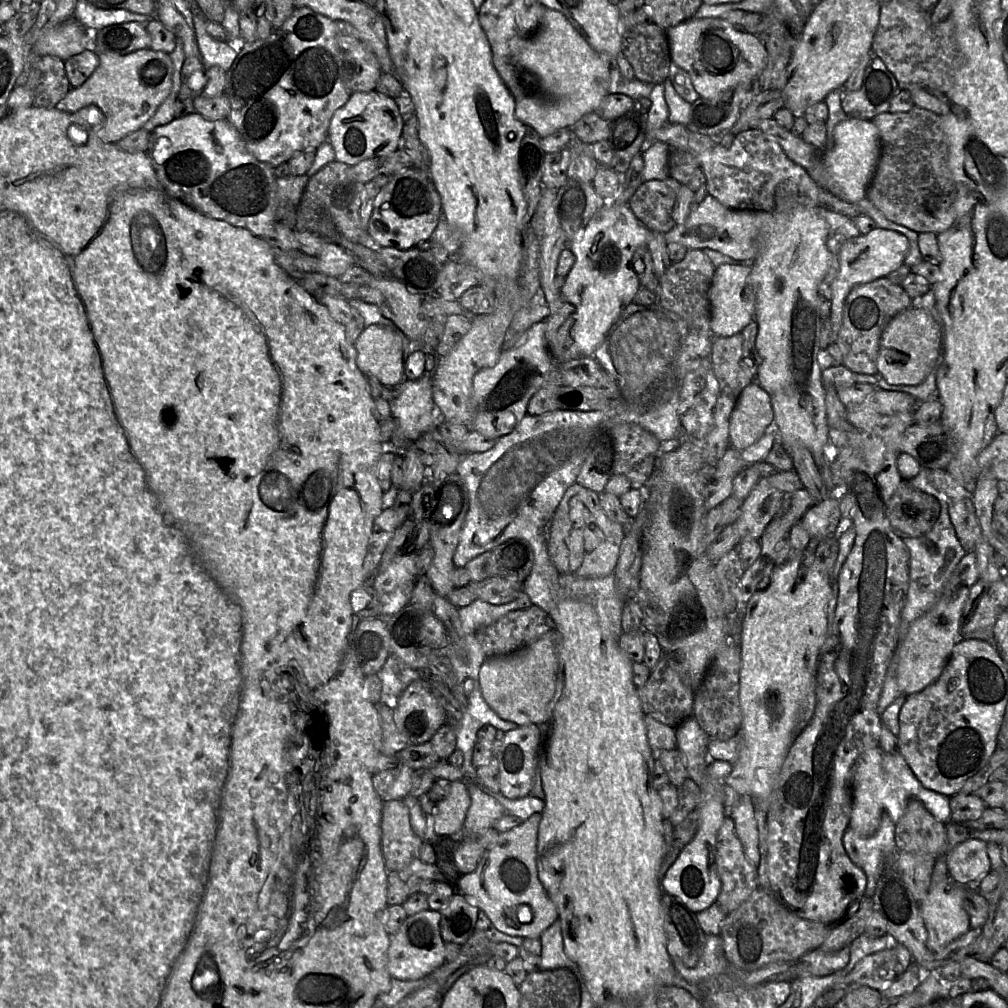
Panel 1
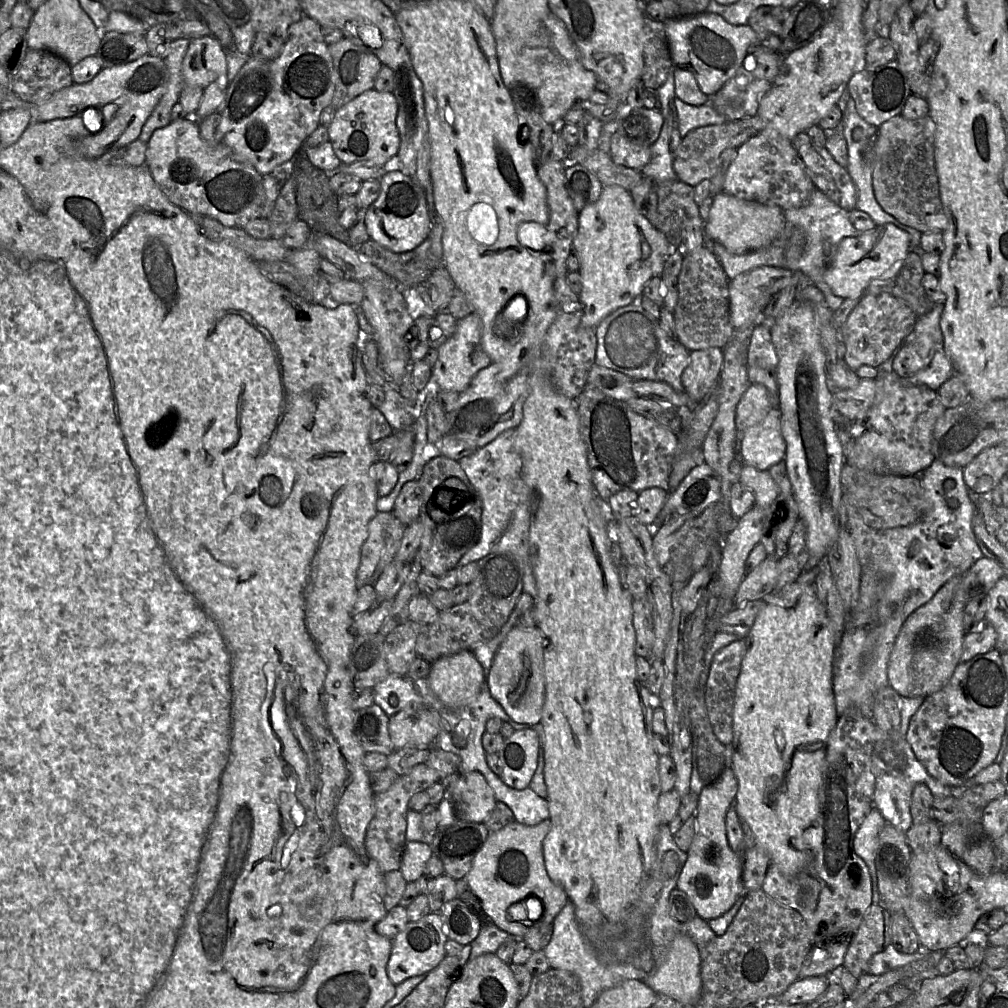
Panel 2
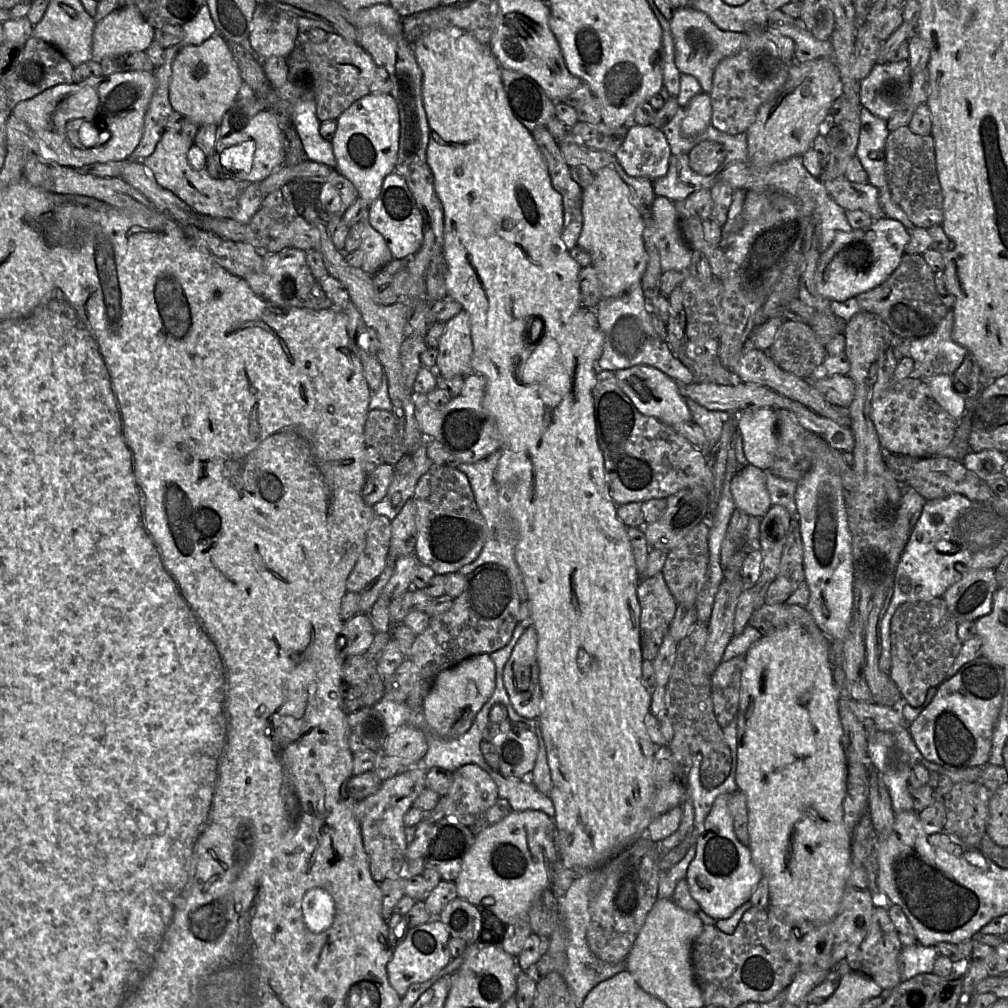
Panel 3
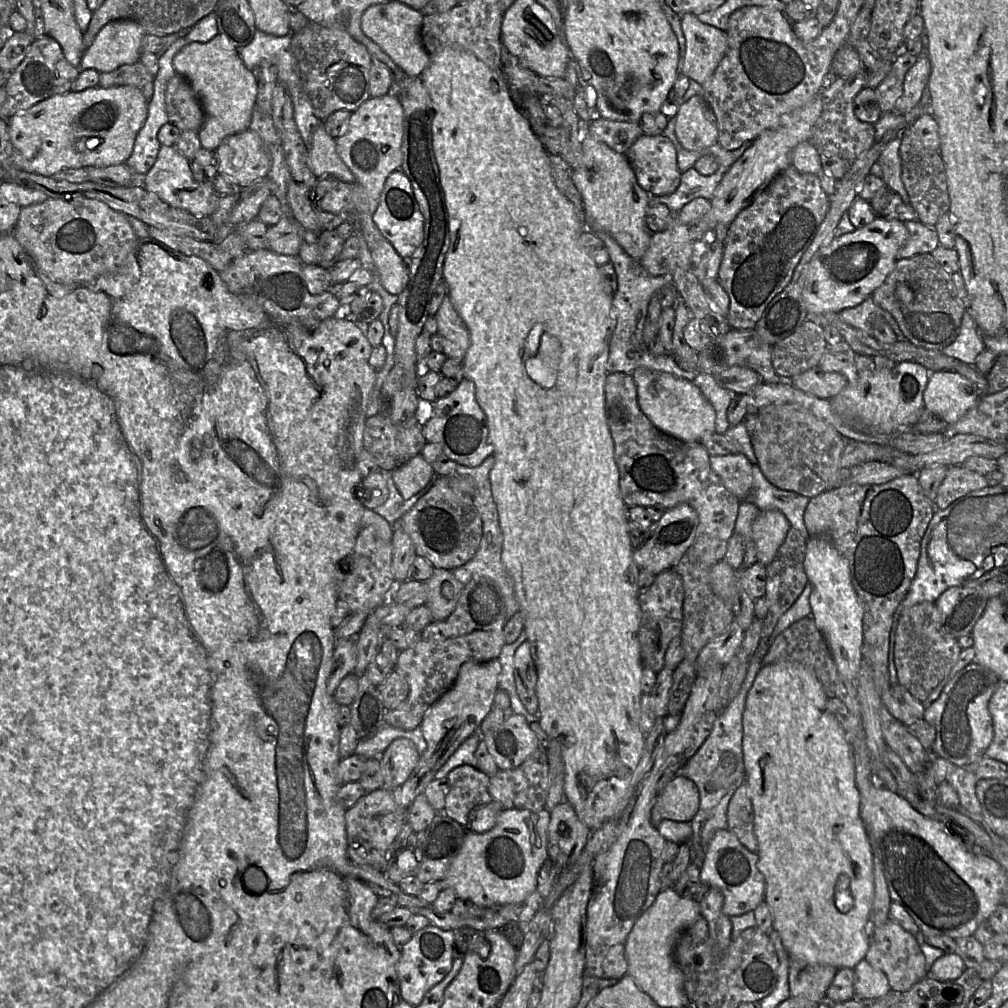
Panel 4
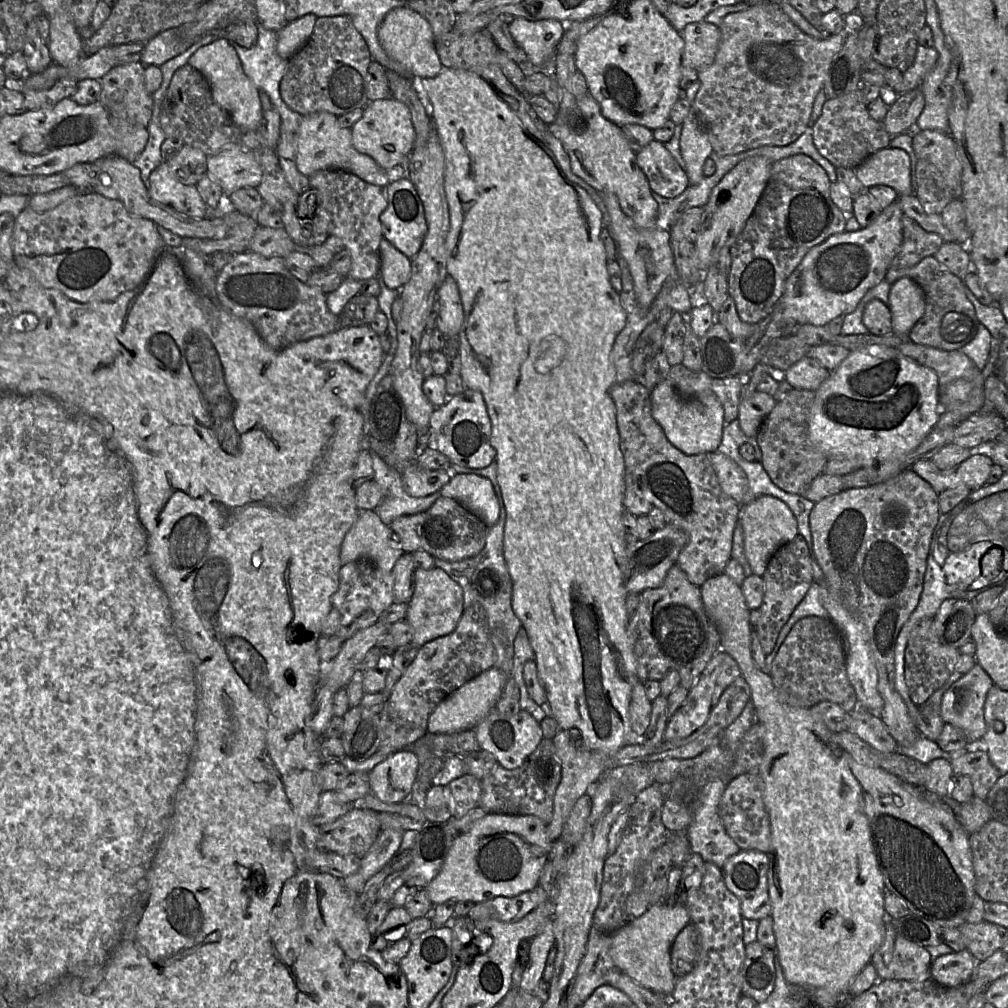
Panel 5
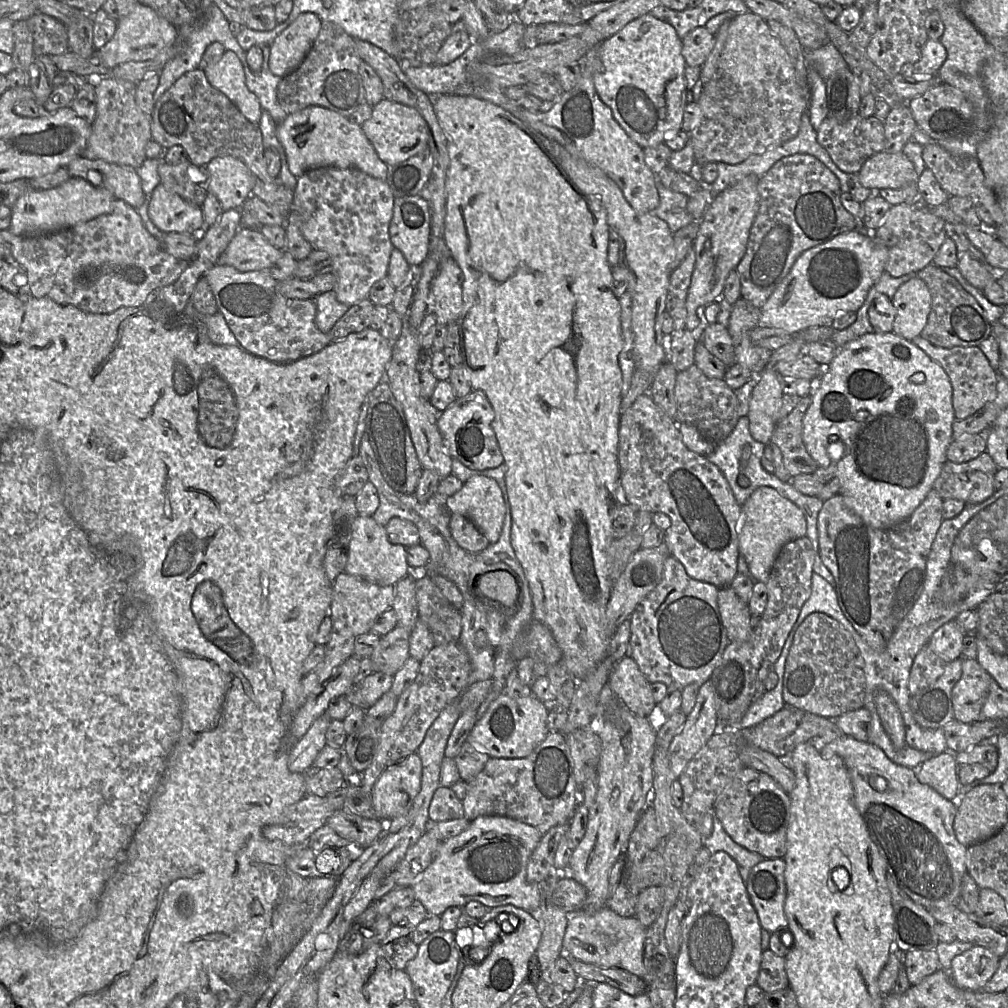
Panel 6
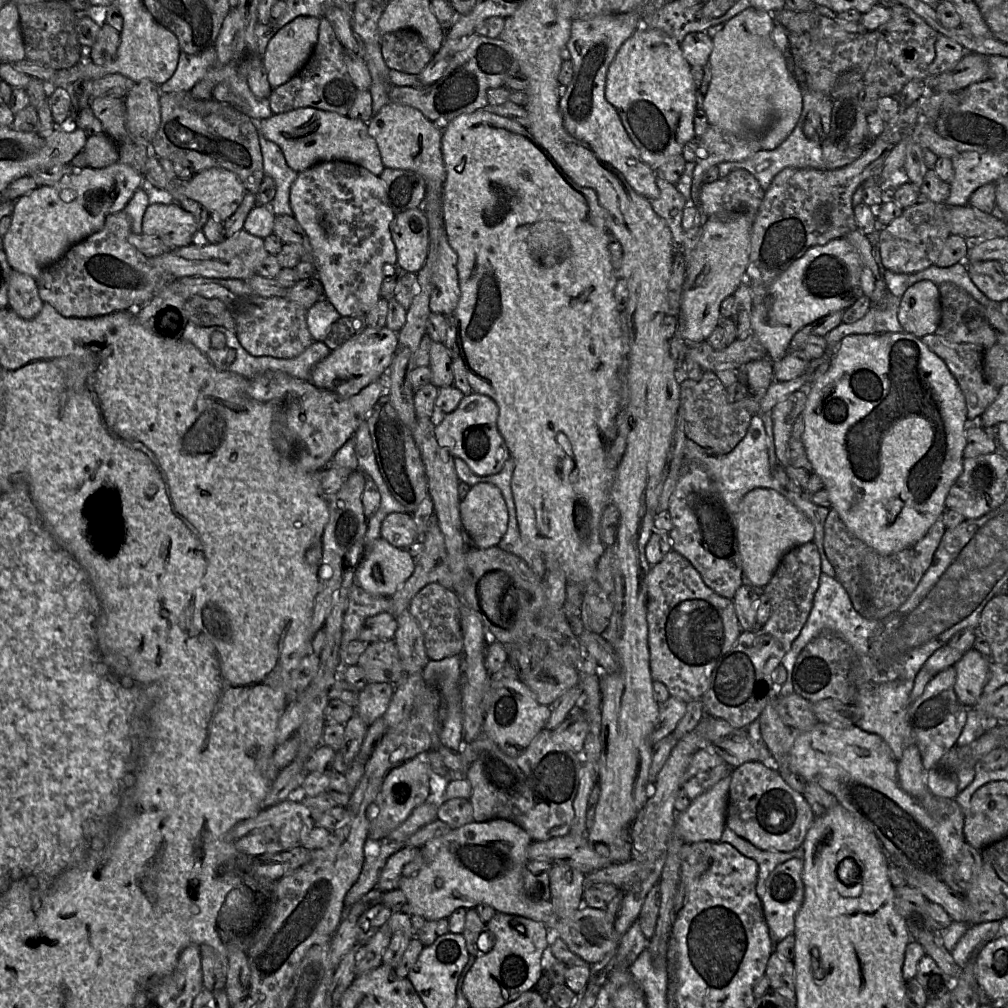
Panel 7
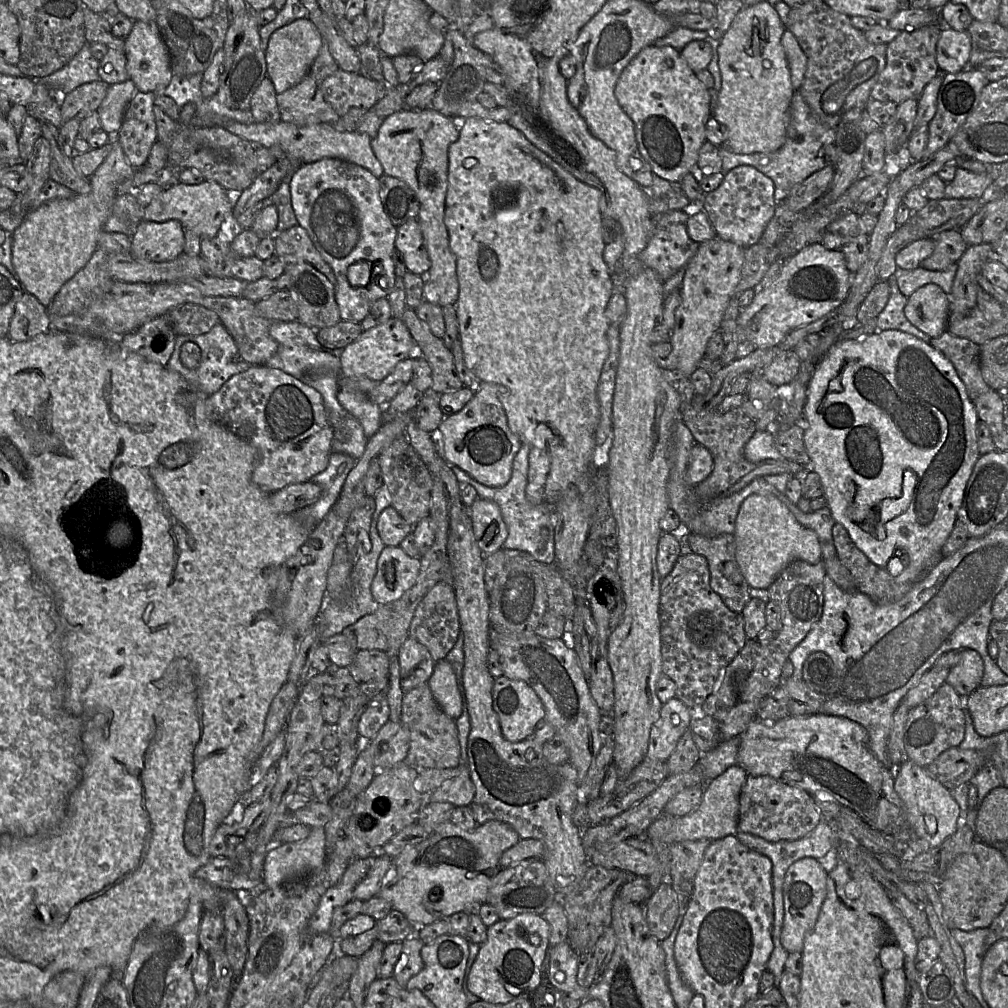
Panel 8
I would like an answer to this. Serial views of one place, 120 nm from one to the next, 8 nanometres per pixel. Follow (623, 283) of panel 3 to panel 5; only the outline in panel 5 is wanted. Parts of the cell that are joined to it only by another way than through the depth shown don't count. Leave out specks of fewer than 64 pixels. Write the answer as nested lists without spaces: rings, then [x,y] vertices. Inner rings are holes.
[[[590,92],[577,96],[566,112],[558,112],[549,131],[560,140],[568,153],[573,173],[599,193],[613,193],[623,212],[644,229],[658,226],[658,204],[653,198],[648,179],[636,161],[622,127],[606,119]]]

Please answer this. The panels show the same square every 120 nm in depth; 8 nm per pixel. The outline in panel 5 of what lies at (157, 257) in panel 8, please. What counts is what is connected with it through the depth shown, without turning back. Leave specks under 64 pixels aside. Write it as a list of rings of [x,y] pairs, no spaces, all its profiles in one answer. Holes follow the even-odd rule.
[[[166,160],[151,172],[147,190],[155,203],[171,207],[191,218],[203,219],[210,213],[197,186],[182,184],[172,173]]]

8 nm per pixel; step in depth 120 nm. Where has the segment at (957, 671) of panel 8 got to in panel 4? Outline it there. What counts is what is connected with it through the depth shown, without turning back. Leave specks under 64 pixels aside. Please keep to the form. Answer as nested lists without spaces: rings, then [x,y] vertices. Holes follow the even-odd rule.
[[[976,662],[967,665],[952,678],[938,699],[924,712],[923,720],[936,732],[931,755],[943,758],[954,766],[971,764],[984,755],[993,739],[988,703],[999,681],[991,669]]]

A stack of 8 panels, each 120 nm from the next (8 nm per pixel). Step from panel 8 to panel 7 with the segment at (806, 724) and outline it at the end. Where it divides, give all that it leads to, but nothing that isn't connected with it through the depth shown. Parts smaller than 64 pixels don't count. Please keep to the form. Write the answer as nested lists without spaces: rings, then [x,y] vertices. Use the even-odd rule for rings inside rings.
[[[819,722],[812,729],[795,733],[790,752],[790,769],[806,781],[818,784],[834,795],[839,804],[863,819],[875,832],[882,847],[891,855],[897,868],[904,874],[919,872],[939,876],[941,870],[955,862],[964,845],[964,814],[955,799],[928,795],[923,800],[911,796],[899,785],[898,761],[888,744],[877,734],[853,725],[840,727]]]

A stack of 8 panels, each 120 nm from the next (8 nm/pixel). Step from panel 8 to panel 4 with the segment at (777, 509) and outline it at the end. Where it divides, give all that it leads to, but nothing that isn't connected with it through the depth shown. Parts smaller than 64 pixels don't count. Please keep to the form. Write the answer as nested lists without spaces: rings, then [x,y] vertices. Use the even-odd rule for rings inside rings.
[[[779,510],[760,512],[752,524],[752,539],[758,562],[767,566],[773,560],[791,527],[786,516]]]

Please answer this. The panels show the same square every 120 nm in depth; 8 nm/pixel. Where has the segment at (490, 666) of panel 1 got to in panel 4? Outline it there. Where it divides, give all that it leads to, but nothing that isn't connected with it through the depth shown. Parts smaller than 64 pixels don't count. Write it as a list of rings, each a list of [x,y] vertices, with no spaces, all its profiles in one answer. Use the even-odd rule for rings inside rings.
[[[528,639],[517,648],[514,654],[514,679],[516,692],[523,706],[530,714],[537,714],[537,670],[531,656],[531,647]]]

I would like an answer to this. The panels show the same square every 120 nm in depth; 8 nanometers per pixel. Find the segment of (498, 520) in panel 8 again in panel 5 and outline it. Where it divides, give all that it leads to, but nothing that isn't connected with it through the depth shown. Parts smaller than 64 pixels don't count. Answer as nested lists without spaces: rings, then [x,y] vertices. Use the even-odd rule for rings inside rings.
[[[454,474],[440,490],[441,496],[457,500],[475,513],[487,526],[494,525],[500,506],[492,482],[481,475]]]

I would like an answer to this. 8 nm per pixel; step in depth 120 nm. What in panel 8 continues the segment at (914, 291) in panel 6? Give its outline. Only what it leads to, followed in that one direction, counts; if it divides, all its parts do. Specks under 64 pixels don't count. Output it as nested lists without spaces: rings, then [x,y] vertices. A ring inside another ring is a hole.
[[[926,284],[909,297],[904,308],[907,319],[930,338],[946,331],[950,314],[949,296],[936,284]]]

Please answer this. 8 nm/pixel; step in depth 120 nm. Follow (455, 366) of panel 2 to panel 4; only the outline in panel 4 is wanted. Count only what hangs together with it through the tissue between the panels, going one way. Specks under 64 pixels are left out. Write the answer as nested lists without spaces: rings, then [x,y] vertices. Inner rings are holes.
[[[447,294],[434,316],[437,332],[443,338],[443,353],[447,358],[463,360],[470,345],[470,335]]]

